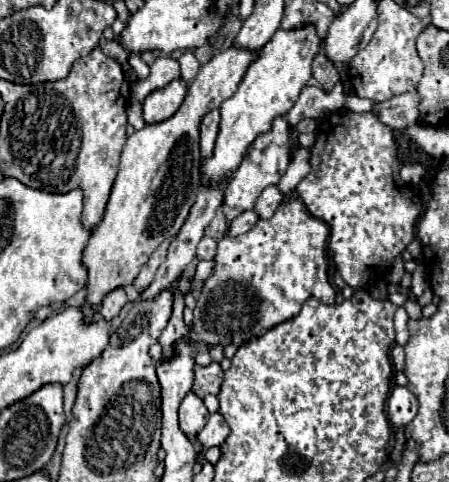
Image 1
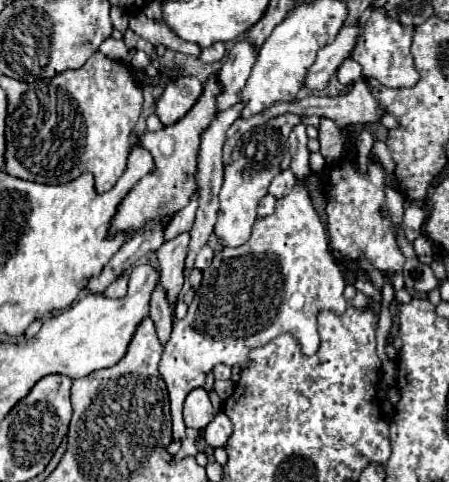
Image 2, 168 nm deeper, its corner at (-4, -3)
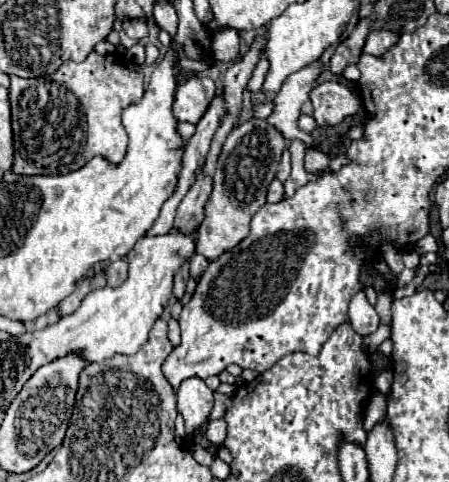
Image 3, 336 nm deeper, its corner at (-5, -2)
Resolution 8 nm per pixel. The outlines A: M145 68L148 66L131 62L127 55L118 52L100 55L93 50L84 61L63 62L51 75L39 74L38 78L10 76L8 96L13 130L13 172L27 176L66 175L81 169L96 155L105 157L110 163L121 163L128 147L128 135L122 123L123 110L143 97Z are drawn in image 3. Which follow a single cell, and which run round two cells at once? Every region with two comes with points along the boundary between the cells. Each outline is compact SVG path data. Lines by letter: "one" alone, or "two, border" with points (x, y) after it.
A: one

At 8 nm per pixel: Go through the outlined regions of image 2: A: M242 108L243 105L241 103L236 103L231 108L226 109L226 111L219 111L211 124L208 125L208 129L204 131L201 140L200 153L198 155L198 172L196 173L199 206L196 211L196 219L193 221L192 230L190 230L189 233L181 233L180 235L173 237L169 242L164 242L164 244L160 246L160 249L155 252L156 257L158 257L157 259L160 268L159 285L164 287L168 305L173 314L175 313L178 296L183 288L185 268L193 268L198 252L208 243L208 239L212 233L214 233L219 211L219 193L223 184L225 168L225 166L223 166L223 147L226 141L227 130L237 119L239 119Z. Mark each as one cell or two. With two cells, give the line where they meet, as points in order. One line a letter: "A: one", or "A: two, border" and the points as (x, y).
A: two, border (189, 233), (187, 254), (184, 261), (185, 267)

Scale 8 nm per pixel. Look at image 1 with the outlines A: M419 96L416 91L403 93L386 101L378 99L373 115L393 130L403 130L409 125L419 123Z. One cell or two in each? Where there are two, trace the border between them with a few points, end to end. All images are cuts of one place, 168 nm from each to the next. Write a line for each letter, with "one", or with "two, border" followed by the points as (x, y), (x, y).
A: one

